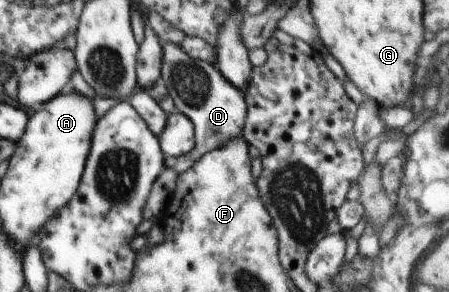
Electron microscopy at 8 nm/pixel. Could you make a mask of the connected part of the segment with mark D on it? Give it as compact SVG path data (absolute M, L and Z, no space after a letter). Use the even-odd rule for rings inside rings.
M161 41L163 64L161 81L173 98L176 110L191 119L194 124L195 148L179 158L166 157L165 169L173 168L177 173L189 170L207 152L223 148L231 138L241 138L247 118L247 103L244 92L237 90L216 65L187 56L180 46Z

